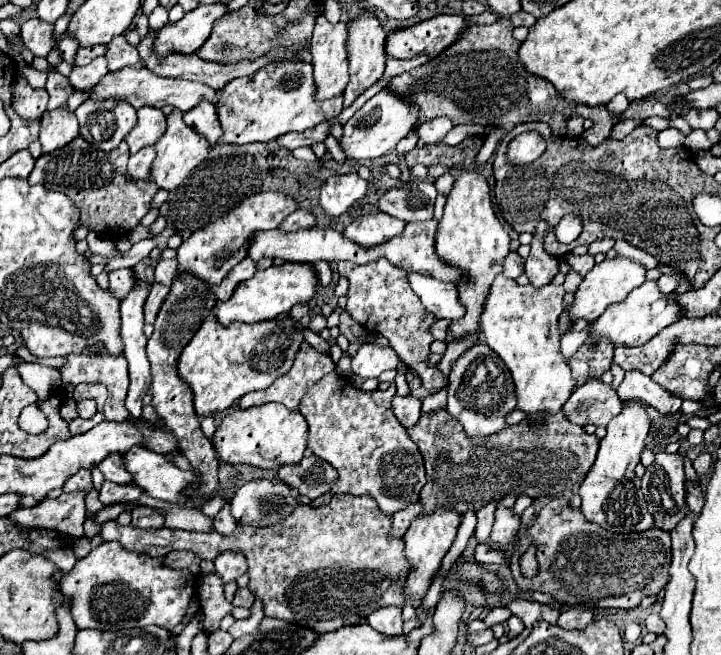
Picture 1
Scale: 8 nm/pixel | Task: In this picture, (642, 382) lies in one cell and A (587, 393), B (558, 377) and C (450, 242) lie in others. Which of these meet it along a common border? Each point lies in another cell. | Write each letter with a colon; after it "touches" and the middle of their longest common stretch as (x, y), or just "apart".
A: touches (617, 395)
B: apart
C: apart

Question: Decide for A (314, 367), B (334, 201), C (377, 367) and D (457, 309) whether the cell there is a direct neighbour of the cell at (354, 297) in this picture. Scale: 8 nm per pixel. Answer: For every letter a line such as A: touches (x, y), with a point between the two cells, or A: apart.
A: apart
B: apart
C: touches (395, 351)
D: touches (419, 297)

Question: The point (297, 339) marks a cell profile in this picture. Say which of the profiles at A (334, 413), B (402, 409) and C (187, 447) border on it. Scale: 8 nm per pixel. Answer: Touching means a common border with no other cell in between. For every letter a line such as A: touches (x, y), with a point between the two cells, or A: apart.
A: apart
B: apart
C: touches (181, 377)

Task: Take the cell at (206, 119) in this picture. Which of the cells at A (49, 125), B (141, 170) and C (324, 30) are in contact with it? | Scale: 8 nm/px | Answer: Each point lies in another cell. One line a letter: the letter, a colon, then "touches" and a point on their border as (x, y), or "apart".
A: apart
B: apart
C: apart

